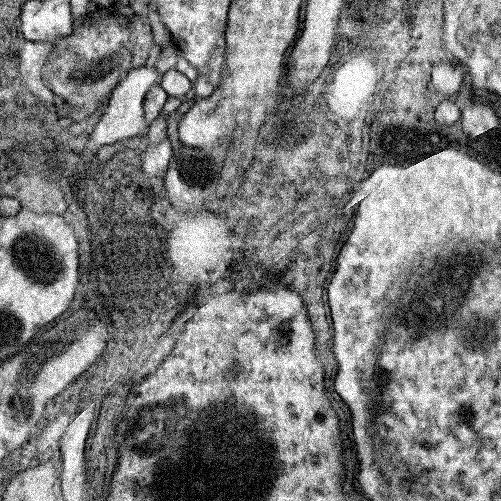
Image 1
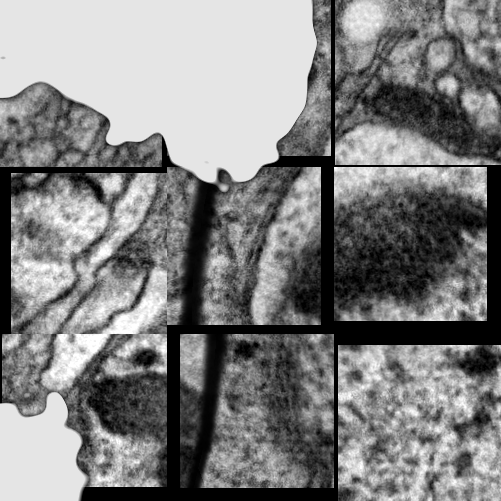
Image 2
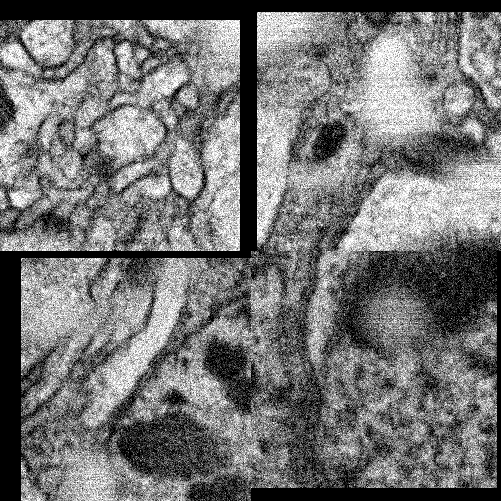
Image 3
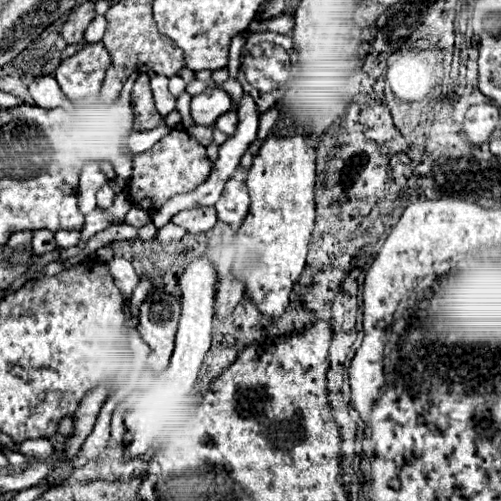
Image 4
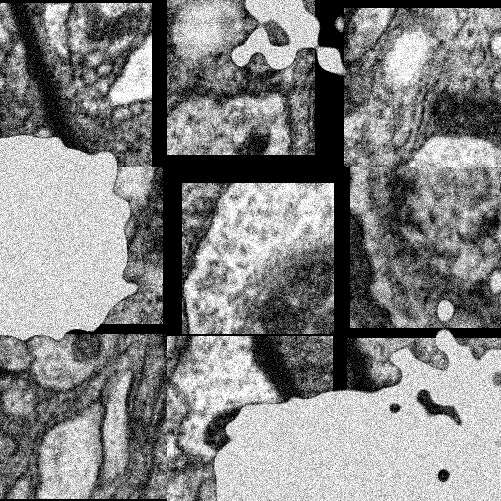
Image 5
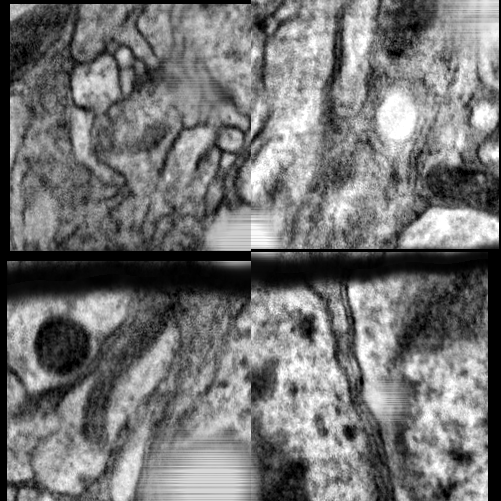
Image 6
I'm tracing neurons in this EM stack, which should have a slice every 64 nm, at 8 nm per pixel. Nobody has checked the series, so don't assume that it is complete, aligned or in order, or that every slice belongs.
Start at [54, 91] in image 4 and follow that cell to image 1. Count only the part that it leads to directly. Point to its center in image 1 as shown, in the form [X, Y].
[34, 54]

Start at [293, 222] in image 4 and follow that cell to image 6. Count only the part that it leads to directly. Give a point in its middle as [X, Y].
[300, 57]

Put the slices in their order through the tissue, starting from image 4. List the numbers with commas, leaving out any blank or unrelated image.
4, 3, 2, 6, 1, 5

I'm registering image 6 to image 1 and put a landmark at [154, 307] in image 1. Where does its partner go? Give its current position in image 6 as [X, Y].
[218, 303]

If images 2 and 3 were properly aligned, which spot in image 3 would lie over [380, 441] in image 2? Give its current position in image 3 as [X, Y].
[412, 449]

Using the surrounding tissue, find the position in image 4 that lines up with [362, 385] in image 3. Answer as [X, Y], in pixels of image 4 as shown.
[416, 434]

